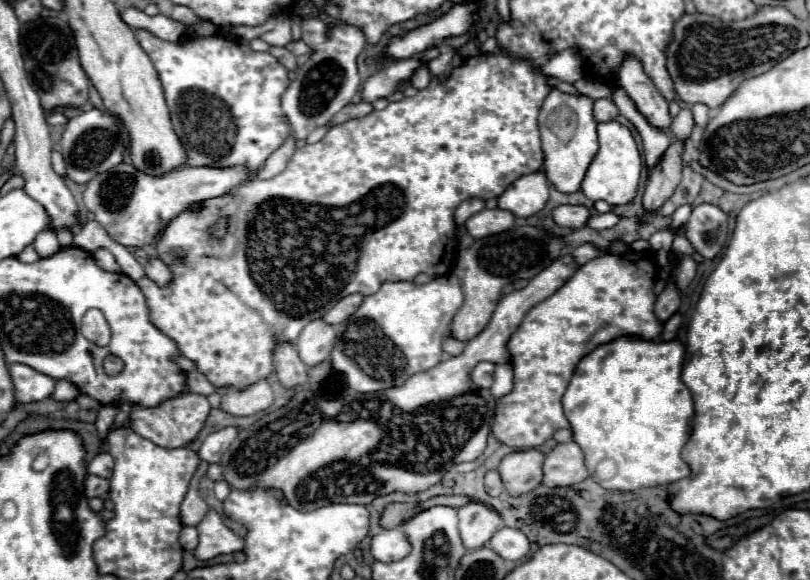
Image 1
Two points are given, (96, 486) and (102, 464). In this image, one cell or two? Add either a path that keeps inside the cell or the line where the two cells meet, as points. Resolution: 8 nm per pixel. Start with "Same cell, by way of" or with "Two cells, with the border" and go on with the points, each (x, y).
Two cells, with the border (90, 474), (97, 475), (97, 477), (104, 477), (105, 479), (110, 479)

